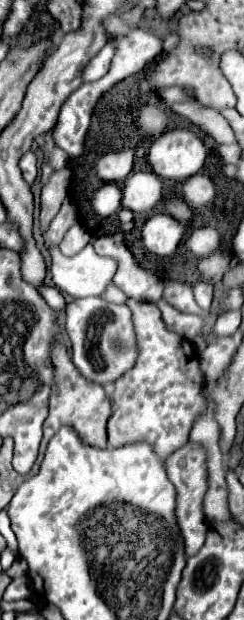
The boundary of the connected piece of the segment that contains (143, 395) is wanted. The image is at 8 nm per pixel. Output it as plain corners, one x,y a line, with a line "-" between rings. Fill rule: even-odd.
127,300
135,316
135,330
139,334
139,364
133,366
119,382
115,382
113,414
107,424
107,446
121,446
127,442
151,442
155,452
163,458
171,456
175,448
189,440
189,430
195,416
205,402
201,390
205,388
203,372
199,370
199,356
195,344
171,330
167,330
161,312
151,302

